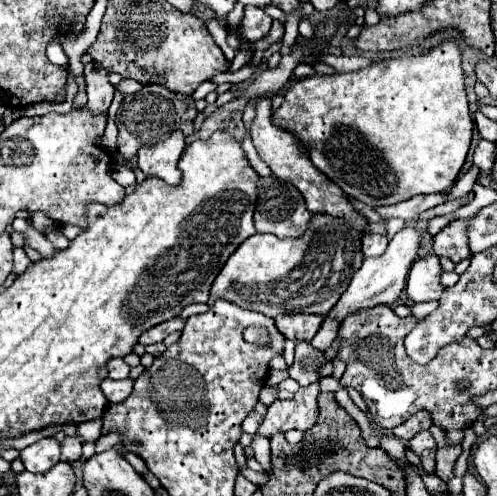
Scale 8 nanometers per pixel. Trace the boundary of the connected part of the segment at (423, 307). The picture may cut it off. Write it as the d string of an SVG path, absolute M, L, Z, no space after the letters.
M430 301L430 303L414 303L410 309L412 309L412 315L416 319L422 319L424 315L432 313L436 307L438 307L438 301Z

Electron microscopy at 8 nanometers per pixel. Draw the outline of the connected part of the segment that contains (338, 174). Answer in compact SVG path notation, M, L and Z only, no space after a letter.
M446 39L422 55L374 61L352 73L298 79L286 91L282 107L272 115L272 123L286 131L294 131L312 155L316 169L346 195L370 207L394 205L416 195L444 193L454 185L464 165L474 127L468 113L458 43L456 39Z

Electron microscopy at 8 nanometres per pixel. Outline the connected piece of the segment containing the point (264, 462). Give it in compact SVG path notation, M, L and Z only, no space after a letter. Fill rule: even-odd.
M256 433L252 441L252 449L254 449L256 461L264 467L264 471L268 471L270 469L270 439Z

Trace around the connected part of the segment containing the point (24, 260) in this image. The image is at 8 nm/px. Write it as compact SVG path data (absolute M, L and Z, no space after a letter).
M16 247L16 249L14 249L14 267L12 267L12 275L22 275L22 273L26 271L28 263L30 263L30 259L26 257L24 249L22 249L22 247Z

